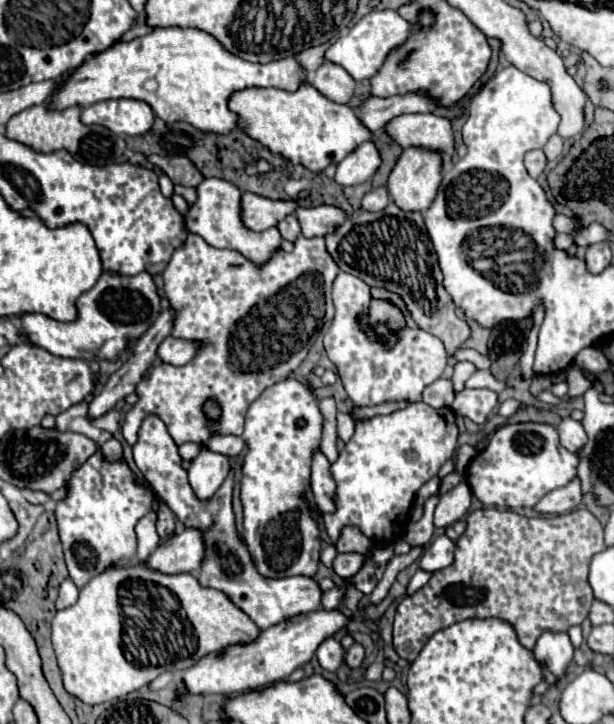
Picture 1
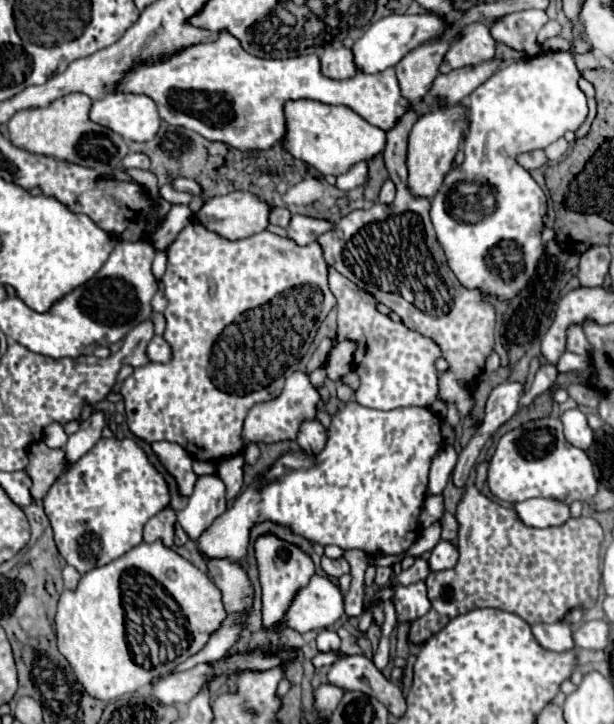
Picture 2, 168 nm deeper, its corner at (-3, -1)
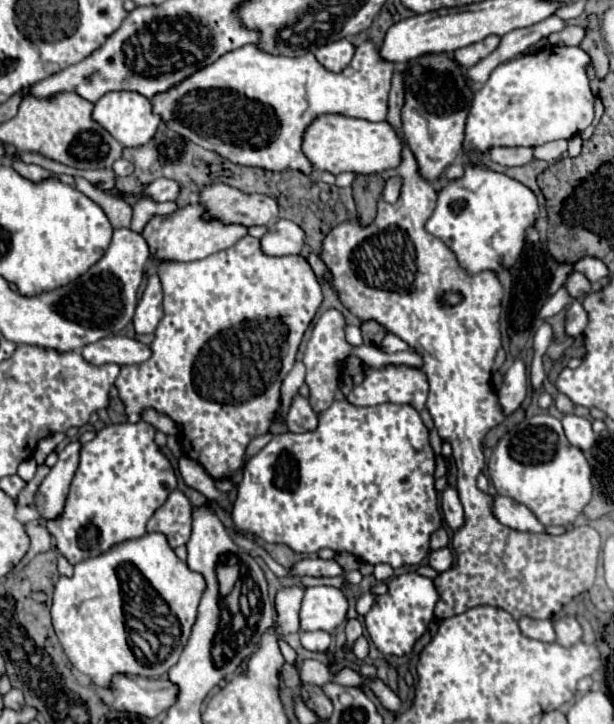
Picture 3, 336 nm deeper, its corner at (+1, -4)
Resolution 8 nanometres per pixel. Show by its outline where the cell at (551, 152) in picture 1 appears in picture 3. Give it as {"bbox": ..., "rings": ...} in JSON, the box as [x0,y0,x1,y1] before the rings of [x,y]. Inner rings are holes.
{"bbox":[534,139,568,161],"rings":[[[564,139],[550,141],[546,145],[534,147],[534,157],[542,159],[542,161],[556,161],[566,153],[566,145],[568,145],[568,141],[564,141]]]}

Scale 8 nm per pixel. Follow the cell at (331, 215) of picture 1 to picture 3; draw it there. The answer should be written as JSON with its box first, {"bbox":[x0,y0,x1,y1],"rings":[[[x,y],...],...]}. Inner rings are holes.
{"bbox":[260,219,304,255],"rings":[[[278,219],[260,239],[260,249],[266,255],[298,255],[304,245],[304,231],[286,219]]]}

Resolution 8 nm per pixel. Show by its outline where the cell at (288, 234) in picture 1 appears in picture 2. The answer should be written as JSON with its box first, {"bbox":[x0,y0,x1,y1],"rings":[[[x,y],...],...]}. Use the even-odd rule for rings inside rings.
{"bbox":[270,208,292,228],"rings":[[[274,208],[270,214],[270,224],[278,224],[278,226],[286,228],[290,224],[290,218],[292,218],[292,214],[286,208]]]}

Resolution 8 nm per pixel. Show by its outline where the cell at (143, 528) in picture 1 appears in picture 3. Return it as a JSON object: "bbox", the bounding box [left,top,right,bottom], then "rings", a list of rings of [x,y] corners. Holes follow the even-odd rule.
{"bbox":[148,489,192,549],"rings":[[[174,489],[148,521],[148,533],[164,533],[172,549],[186,545],[192,533],[192,511],[190,499],[180,489]]]}

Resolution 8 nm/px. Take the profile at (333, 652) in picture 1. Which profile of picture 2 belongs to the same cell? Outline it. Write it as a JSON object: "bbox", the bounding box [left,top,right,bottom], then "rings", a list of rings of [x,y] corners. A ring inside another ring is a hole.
{"bbox":[316,630,340,652],"rings":[[[322,630],[322,632],[318,632],[316,644],[318,644],[320,652],[330,652],[330,650],[340,648],[340,638],[338,638],[338,634],[334,630]]]}

